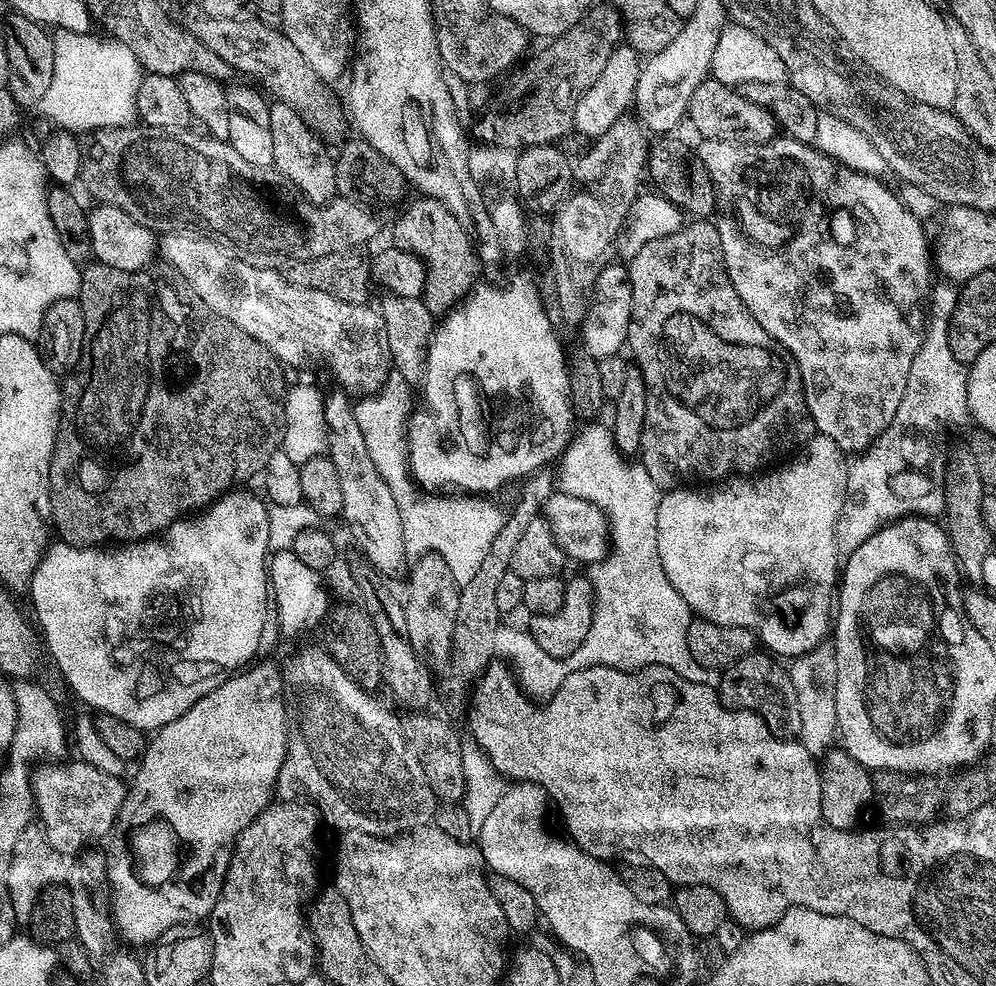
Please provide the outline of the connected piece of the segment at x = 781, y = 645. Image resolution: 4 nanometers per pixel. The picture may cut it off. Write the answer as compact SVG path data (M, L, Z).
M815 435L808 441L797 460L789 459L789 464L781 463L781 468L773 467L763 474L740 474L735 478L725 479L715 486L685 486L665 491L660 498L656 515L656 533L658 534L658 554L662 562L662 570L666 570L666 578L682 594L682 598L699 619L720 624L723 628L745 628L750 630L757 641L769 653L777 657L795 658L805 656L819 644L825 643L830 632L830 621L834 616L834 593L838 588L838 553L836 551L836 523L842 510L842 502L850 492L850 468L844 465L845 453L829 436Z

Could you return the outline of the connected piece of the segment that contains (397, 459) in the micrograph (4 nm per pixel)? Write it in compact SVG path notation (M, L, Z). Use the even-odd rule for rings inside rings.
M392 380L386 388L359 399L354 406L358 426L378 474L382 475L394 496L402 522L403 546L407 547L408 554L418 556L419 547L433 551L442 559L456 586L461 588L478 574L495 535L504 525L505 513L480 496L460 496L458 500L446 502L426 502L415 496L416 488L407 467L407 420L412 410L410 392L411 385Z

